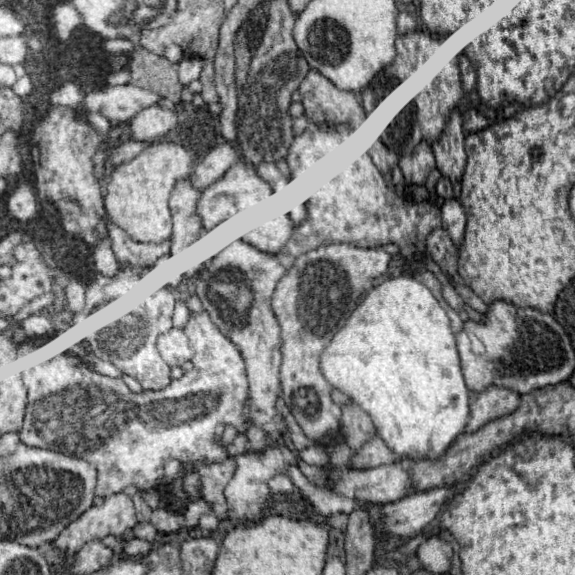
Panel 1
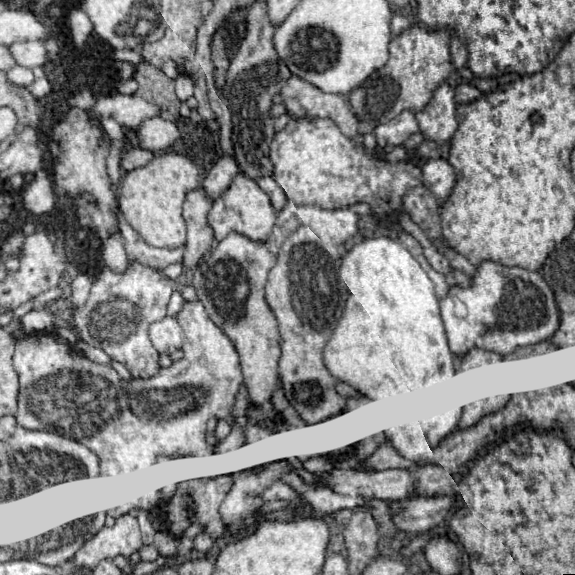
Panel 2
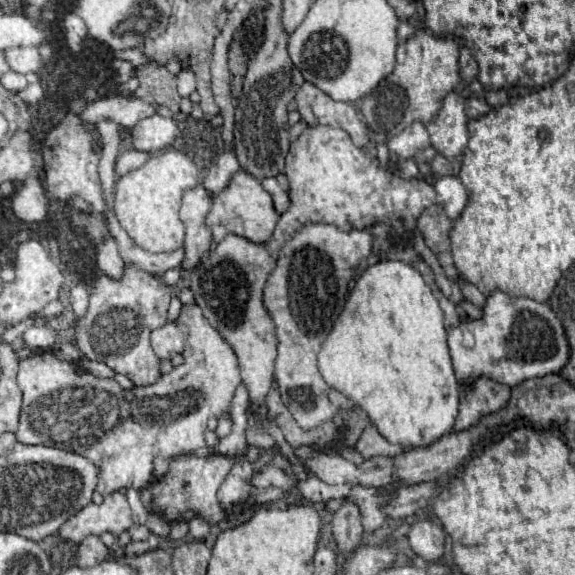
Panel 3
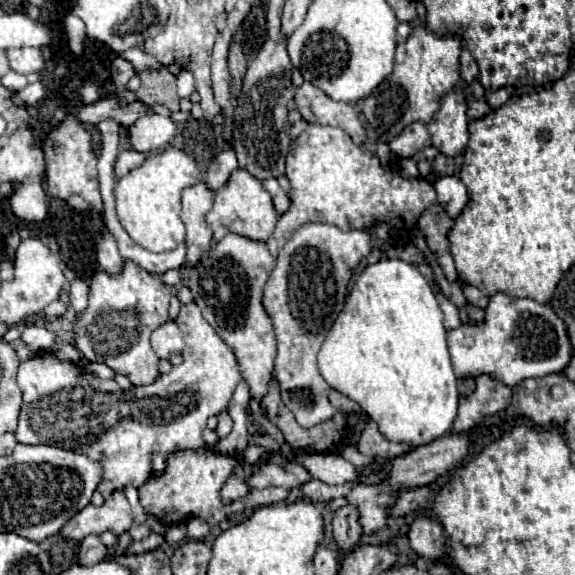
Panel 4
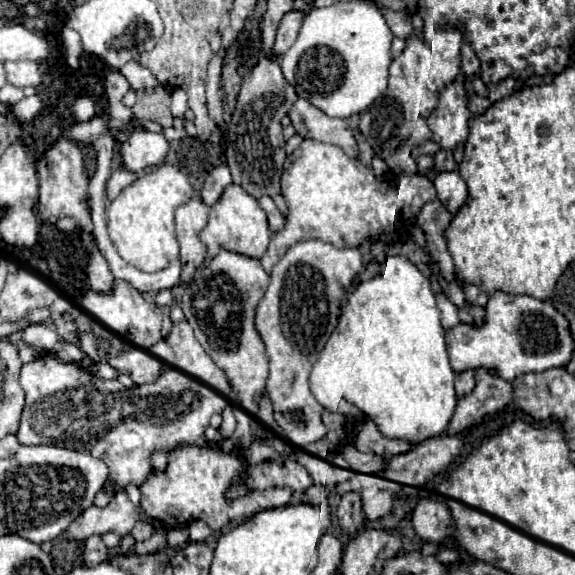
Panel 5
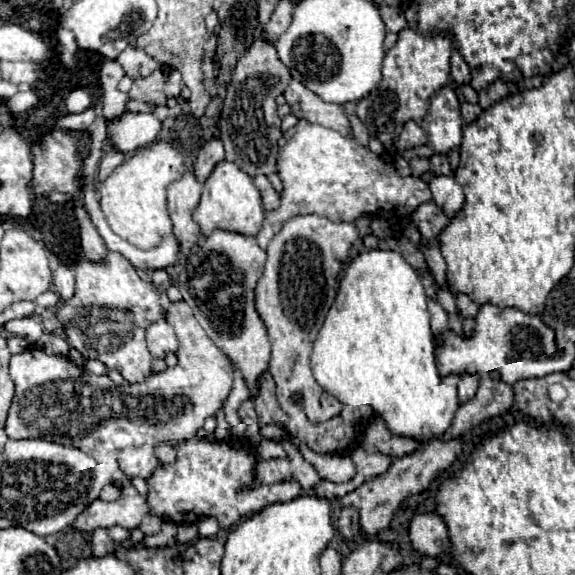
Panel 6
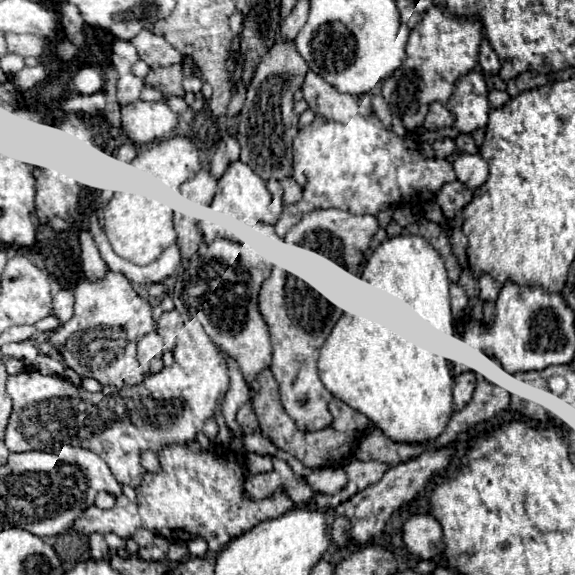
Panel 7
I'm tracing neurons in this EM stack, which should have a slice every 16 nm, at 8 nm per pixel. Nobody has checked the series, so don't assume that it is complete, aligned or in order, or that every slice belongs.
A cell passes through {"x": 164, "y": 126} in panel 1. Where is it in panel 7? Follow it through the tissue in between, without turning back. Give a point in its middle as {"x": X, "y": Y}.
{"x": 143, "y": 122}

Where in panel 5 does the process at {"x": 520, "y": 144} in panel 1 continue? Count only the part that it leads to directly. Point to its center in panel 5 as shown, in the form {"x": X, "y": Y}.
{"x": 521, "y": 229}

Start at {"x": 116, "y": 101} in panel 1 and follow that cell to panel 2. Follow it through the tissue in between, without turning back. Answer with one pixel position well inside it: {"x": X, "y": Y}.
{"x": 128, "y": 111}

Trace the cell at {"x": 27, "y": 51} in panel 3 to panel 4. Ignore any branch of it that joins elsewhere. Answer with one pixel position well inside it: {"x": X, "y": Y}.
{"x": 24, "y": 60}

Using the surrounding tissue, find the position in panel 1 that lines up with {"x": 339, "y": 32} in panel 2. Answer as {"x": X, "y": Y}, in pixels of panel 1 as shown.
{"x": 350, "y": 24}

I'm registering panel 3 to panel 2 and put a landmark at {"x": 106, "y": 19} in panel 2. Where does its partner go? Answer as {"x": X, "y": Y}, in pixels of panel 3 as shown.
{"x": 103, "y": 20}

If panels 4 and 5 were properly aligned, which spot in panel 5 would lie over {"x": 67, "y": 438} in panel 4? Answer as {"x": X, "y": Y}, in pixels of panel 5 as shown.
{"x": 70, "y": 438}

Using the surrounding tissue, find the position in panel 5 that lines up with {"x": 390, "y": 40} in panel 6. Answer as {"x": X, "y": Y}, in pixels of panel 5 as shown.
{"x": 396, "y": 47}

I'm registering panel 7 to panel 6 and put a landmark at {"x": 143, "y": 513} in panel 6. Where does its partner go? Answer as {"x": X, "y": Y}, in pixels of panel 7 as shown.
{"x": 136, "y": 524}

